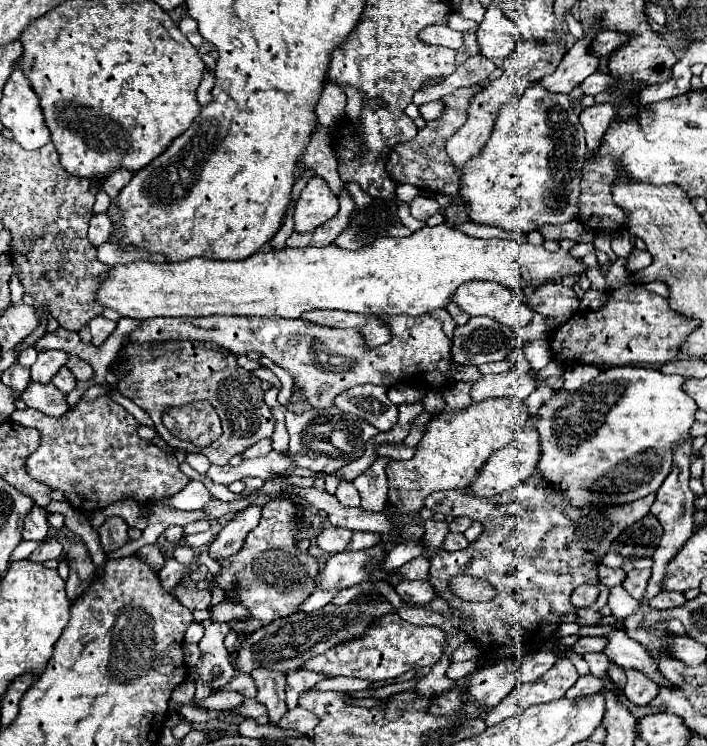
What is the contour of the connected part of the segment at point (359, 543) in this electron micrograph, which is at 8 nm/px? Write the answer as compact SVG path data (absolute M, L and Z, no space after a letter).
M357 531L357 533L353 533L353 539L351 539L349 549L367 549L367 547L373 547L377 543L381 543L381 535L379 533Z

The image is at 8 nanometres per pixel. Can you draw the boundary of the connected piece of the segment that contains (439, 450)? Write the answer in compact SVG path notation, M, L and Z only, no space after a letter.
M515 397L489 399L479 405L451 415L435 417L423 433L417 453L409 461L389 461L385 467L389 479L389 501L385 511L397 513L419 513L425 507L425 499L435 491L465 489L469 481L481 473L481 465L525 427L529 413L525 401Z

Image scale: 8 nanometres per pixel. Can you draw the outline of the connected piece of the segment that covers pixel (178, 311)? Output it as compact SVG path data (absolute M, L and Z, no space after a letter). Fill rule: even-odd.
M447 223L435 227L423 227L409 237L381 237L371 245L349 251L335 243L327 247L299 247L299 249L279 249L279 251L259 251L241 261L213 261L213 259L187 259L181 263L151 263L133 261L127 265L113 265L95 295L95 301L105 309L117 311L121 317L131 317L137 321L149 317L201 317L201 315L259 315L259 317L301 317L301 313L315 309L341 309L363 315L409 315L419 317L433 309L445 307L451 293L463 281L495 281L523 293L527 285L539 285L553 275L583 275L585 265L579 259L567 255L559 249L555 253L543 249L541 245L517 243L511 239L475 239L461 233Z

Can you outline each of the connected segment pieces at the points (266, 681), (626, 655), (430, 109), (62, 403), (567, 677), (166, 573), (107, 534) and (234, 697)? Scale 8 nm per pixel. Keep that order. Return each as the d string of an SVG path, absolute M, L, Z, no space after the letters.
M255 669L251 673L257 685L257 701L265 705L269 723L277 725L277 721L283 717L287 711L285 707L285 675L277 671L267 671L267 669Z
M617 627L613 631L609 631L607 635L603 635L607 639L607 645L603 649L603 653L617 665L621 667L633 667L633 669L639 669L641 673L645 673L649 679L653 679L657 685L669 685L665 679L659 677L659 673L655 671L657 669L657 663L649 659L647 651L631 641L631 637L627 637L627 633Z
M431 101L431 103L425 103L425 105L421 105L421 107L419 107L419 111L421 111L423 119L427 119L427 121L439 119L439 117L443 115L443 109L445 109L443 101Z
M31 381L27 385L27 389L21 393L21 399L25 401L27 407L39 409L39 411L43 411L45 415L51 415L51 417L59 417L69 409L67 395L61 393L53 383Z
M557 655L555 665L539 681L517 683L507 693L507 697L501 699L501 703L495 705L489 711L489 715L485 719L487 727L501 723L503 719L507 719L511 715L517 715L517 713L525 711L531 705L549 703L549 701L565 697L565 693L577 681L577 677L579 677L579 673L575 671L571 659Z
M173 557L171 559L167 559L165 561L165 567L159 571L159 581L161 581L161 587L167 591L167 593L171 593L173 595L173 591L175 591L175 587L177 587L177 583L181 581L181 577L183 577L183 573L181 571L193 571L193 569L197 569L199 565L197 563L191 563L189 567L185 567L185 565L181 565L181 563L177 563Z
M109 517L101 525L99 537L101 537L101 545L103 545L105 555L109 555L111 551L117 551L119 547L123 547L129 541L127 529L129 529L129 525L121 517Z
M217 691L217 693L211 693L209 699L203 701L203 705L215 711L235 711L243 701L245 701L245 695L237 691Z

